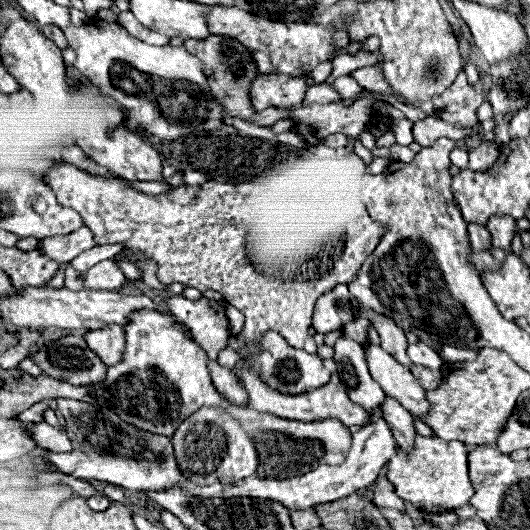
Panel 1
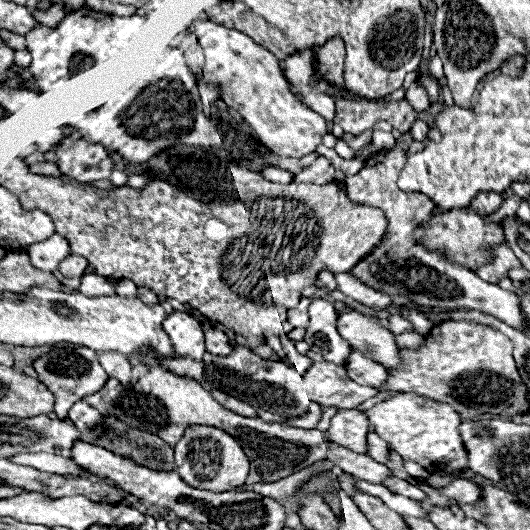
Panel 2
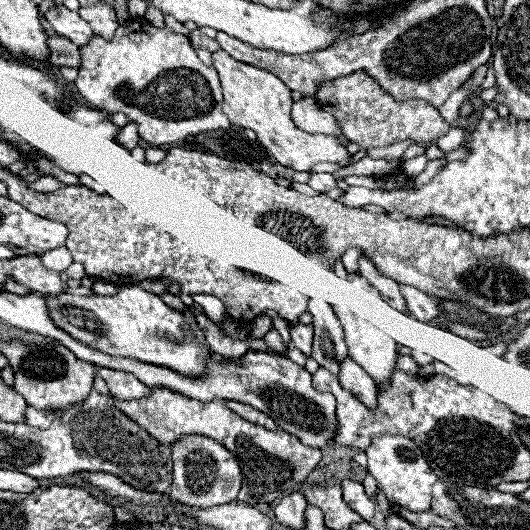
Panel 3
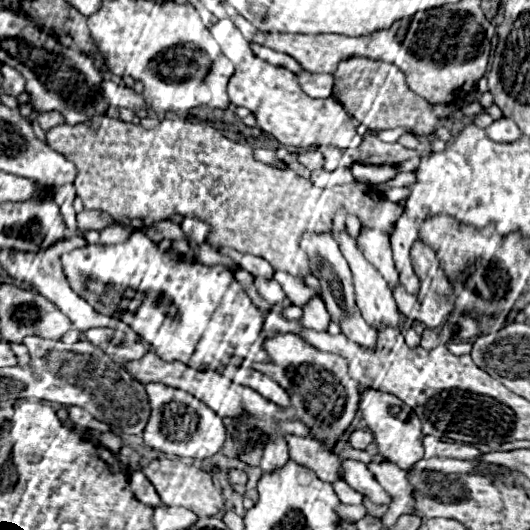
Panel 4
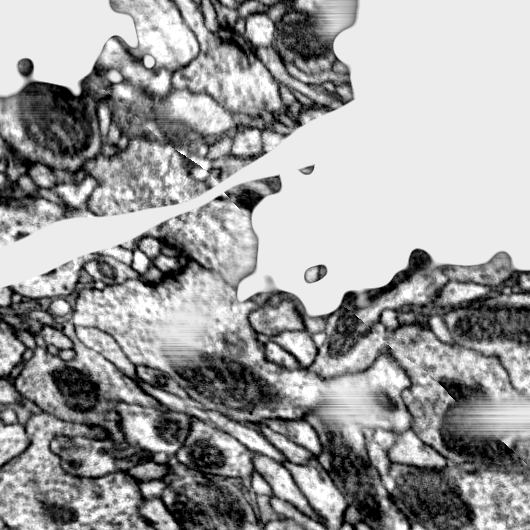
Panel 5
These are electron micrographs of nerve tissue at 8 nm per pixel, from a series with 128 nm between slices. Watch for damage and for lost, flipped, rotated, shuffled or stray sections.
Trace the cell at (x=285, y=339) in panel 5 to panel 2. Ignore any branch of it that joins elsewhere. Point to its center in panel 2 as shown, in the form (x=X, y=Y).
(x=298, y=318)

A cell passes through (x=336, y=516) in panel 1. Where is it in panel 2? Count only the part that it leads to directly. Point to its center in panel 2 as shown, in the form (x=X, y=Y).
(x=391, y=523)

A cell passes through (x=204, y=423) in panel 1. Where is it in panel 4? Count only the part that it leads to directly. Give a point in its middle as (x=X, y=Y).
(x=184, y=428)

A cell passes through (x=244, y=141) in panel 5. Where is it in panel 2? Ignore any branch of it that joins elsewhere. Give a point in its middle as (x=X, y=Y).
(x=322, y=172)

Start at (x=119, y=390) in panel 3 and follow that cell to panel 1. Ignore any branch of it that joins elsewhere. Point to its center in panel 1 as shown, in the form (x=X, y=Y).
(x=109, y=344)

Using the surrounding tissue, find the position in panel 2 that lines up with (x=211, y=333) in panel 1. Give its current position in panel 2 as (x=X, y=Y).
(x=193, y=348)

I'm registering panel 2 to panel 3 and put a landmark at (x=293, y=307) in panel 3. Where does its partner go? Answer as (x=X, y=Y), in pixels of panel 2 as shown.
(x=286, y=290)

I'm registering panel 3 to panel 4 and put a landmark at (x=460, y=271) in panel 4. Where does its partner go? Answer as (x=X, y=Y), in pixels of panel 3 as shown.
(x=475, y=279)

